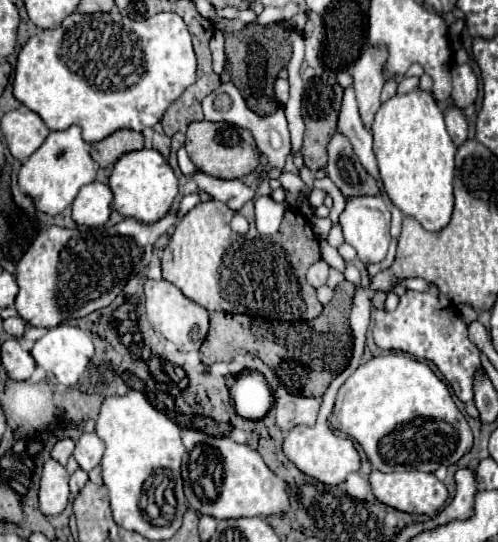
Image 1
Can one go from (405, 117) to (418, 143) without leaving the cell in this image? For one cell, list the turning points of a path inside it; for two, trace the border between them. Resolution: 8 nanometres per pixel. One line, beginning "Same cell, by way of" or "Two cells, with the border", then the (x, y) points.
Same cell, by way of (405, 132)

